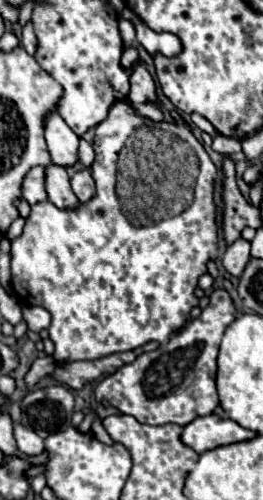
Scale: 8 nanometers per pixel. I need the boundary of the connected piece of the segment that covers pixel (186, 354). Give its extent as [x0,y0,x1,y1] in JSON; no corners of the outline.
[96,291,238,427]

